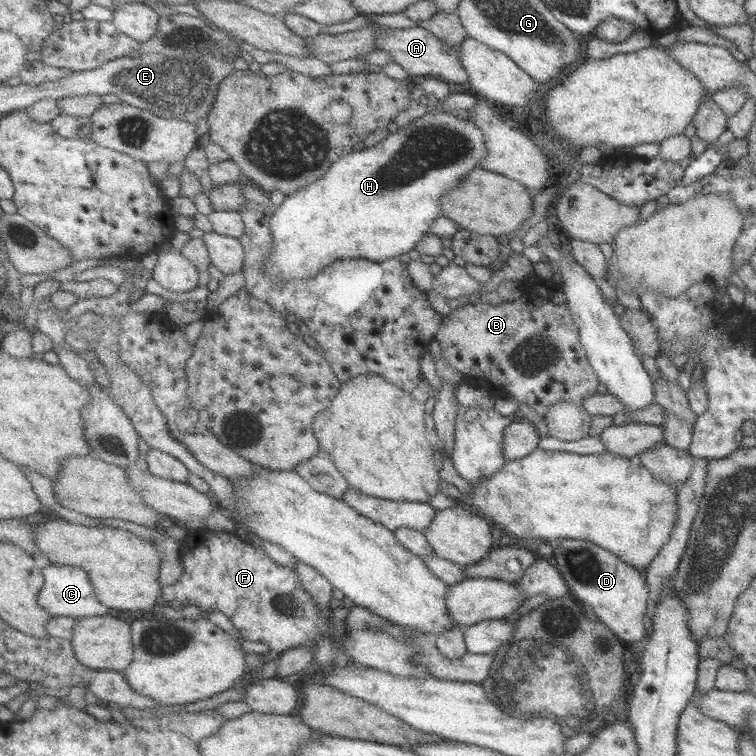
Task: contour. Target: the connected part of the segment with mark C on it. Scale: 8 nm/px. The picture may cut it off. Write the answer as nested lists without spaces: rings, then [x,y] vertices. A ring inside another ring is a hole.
[[[42,564],[46,583],[40,592],[39,604],[50,612],[53,617],[69,616],[71,618],[85,618],[105,616],[109,614],[109,607],[98,599],[94,584],[91,582],[87,570],[70,565]]]

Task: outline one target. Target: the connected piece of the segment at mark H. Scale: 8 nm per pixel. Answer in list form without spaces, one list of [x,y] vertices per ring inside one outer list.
[[[428,111],[409,126],[389,133],[380,143],[345,156],[322,179],[286,196],[270,220],[273,242],[264,260],[264,270],[274,282],[293,282],[315,278],[325,267],[341,259],[383,262],[411,252],[430,231],[434,220],[444,214],[442,196],[456,189],[475,168],[481,168],[487,154],[486,137],[473,120]]]

